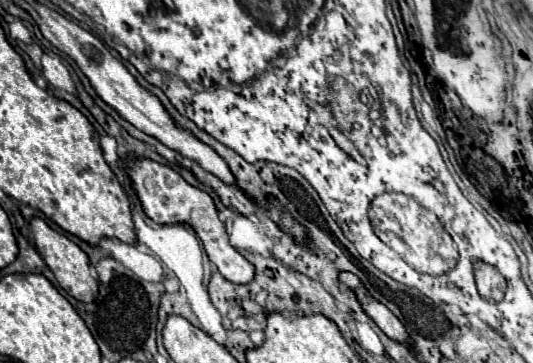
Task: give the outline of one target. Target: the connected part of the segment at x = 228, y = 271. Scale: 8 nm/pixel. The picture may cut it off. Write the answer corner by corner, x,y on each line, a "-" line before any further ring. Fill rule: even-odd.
126,156
124,162
126,162
126,174
132,182
132,188
142,204
142,210
150,220
154,220
156,224
188,224
202,240
210,262
216,264
218,272
226,280
234,284
248,284
254,278
254,266
228,242
226,228
220,222
218,208
208,192
188,184
180,176
180,172
172,166
158,164
148,158
134,158
134,156

